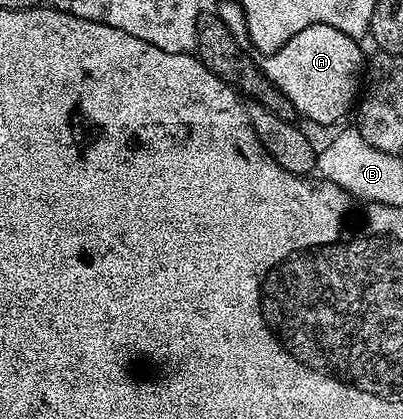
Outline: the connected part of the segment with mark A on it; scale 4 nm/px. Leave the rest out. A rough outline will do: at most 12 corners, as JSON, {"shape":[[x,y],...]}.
{"shape":[[323,23],[260,67],[305,119],[355,105],[359,41]]}

